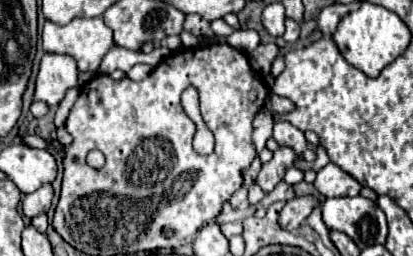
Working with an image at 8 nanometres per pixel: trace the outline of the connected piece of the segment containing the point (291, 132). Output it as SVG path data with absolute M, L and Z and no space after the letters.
M275 120L273 122L273 138L277 144L289 144L297 154L307 150L307 140L299 128L295 128L291 122L285 120Z

